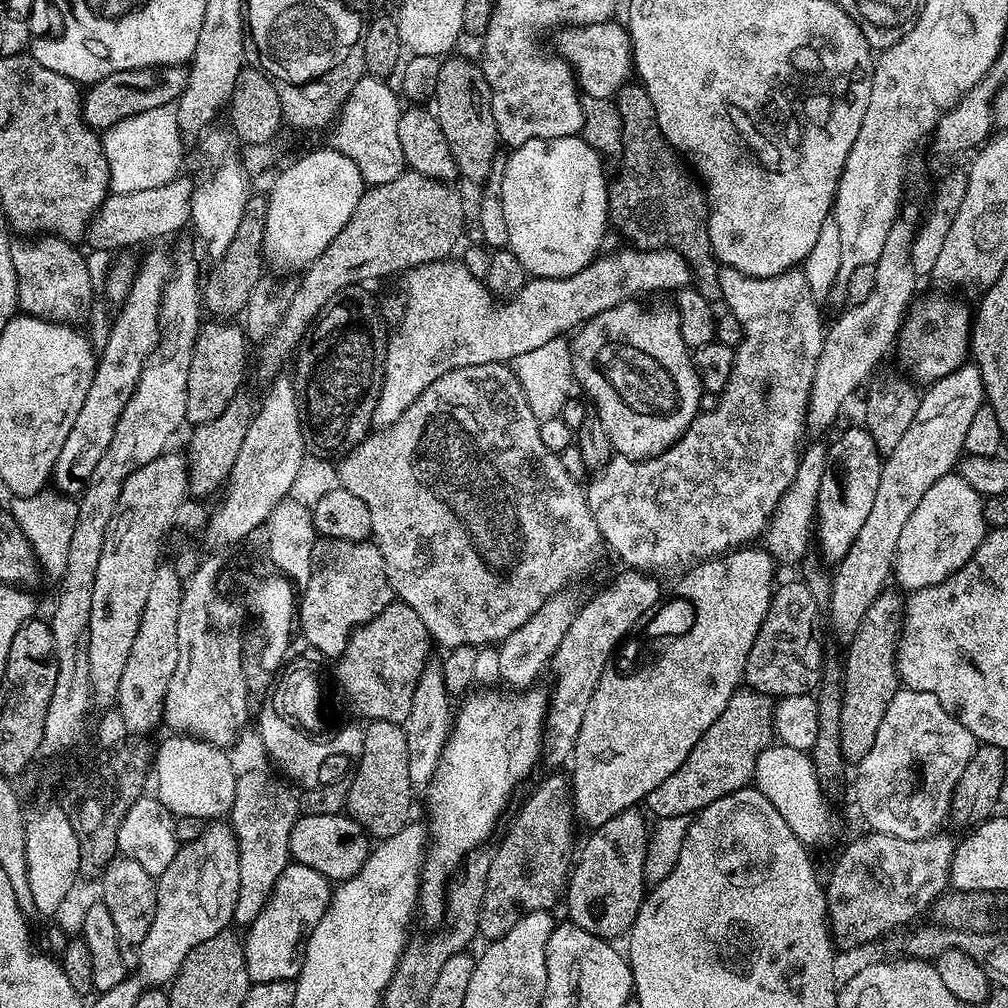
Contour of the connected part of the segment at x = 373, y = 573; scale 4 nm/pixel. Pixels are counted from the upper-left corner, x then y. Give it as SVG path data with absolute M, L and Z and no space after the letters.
M327 538L317 539L314 550L312 551L312 561L310 562L310 582L302 589L302 599L298 604L298 628L304 631L304 636L307 647L317 648L324 658L338 658L344 652L344 647L347 646L349 638L355 629L359 628L361 624L367 620L373 620L382 609L390 603L393 603L394 593L388 587L388 575L386 574L386 566L382 558L382 550L371 539L367 540L330 540Z

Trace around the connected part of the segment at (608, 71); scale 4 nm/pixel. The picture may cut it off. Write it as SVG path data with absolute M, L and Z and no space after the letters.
M603 20L601 24L565 26L555 33L555 55L572 67L576 83L587 98L612 100L633 75L632 39L628 37L627 27L616 23Z

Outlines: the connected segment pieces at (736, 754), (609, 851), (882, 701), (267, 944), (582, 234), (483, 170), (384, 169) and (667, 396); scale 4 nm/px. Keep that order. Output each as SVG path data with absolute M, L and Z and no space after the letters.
M747 686L737 688L730 698L730 702L726 702L726 708L722 710L722 714L718 714L714 726L710 726L710 730L706 730L706 734L702 734L698 746L694 746L694 750L690 750L686 762L682 762L678 771L670 774L670 778L666 778L666 782L662 782L662 786L650 790L646 801L646 808L649 808L647 811L649 813L652 811L653 817L661 820L675 816L691 817L706 806L710 806L710 802L718 802L718 798L726 798L726 794L734 794L740 788L749 787L750 781L756 774L758 754L762 754L762 750L766 750L774 740L773 711L773 697L764 696L761 692L755 692Z
M627 808L616 812L610 822L591 829L589 836L592 837L585 842L580 857L578 852L570 868L566 889L567 919L609 942L615 941L615 936L623 937L631 929L646 895L644 863L650 824L644 821L645 813L641 812Z
M891 590L881 592L880 597L870 606L870 610L866 610L858 630L846 644L848 653L845 654L844 660L842 659L844 693L840 715L840 741L842 742L842 754L848 762L859 762L863 758L869 743L878 734L878 725L882 722L882 714L886 714L886 706L890 704L890 698L894 698L894 694L902 684L900 673L896 670L896 646L900 643L904 600L901 593L896 592L891 592Z
M289 862L274 882L272 893L243 933L246 970L252 984L295 981L302 970L307 940L321 921L332 898L333 885L318 870Z
M579 135L563 136L553 140L531 140L520 148L511 149L512 157L504 168L498 193L506 216L509 231L507 247L522 262L525 273L535 278L566 278L578 274L595 260L601 251L604 231L609 231L608 185L609 177L604 177L604 164L596 152Z
M452 58L445 59L440 65L434 95L434 115L449 143L459 175L470 182L482 182L492 172L492 163L496 160L496 148L498 149L490 86L479 63L450 59Z
M365 74L346 98L339 116L330 128L331 147L346 154L346 158L350 158L354 166L358 166L364 183L368 186L394 182L394 178L398 178L406 168L401 143L398 142L402 100L397 89L392 89L388 83L387 79Z
M631 298L624 300L613 308L602 310L602 314L598 314L594 318L584 321L570 340L572 375L575 383L579 385L579 387L581 384L581 386L584 387L585 394L592 399L592 404L596 407L593 408L594 415L601 420L605 427L606 434L609 435L609 440L612 443L613 453L617 456L625 456L628 460L649 460L651 456L662 454L670 445L677 444L678 441L680 441L681 434L692 425L693 420L695 420L702 411L702 405L700 405L700 396L702 397L700 375L696 373L696 367L692 361L692 352L687 342L682 338L680 316L676 313L675 307L668 306L668 308L648 309L643 308L639 302L639 299Z

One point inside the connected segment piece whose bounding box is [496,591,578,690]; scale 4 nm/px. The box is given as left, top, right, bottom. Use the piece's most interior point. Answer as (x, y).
(525, 652)

